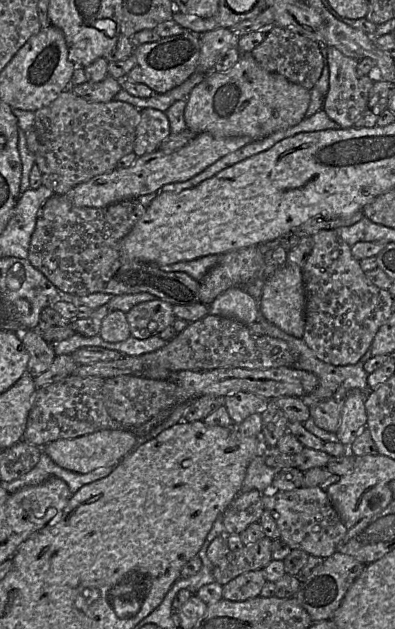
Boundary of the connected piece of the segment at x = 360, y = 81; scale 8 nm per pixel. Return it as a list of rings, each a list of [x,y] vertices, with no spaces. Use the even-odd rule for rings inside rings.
[[[327,47],[330,80],[329,89],[325,96],[323,109],[330,119],[340,128],[354,127],[357,118],[367,107],[369,92],[374,84],[368,75],[359,75],[357,72],[358,60],[344,55],[337,48]]]

